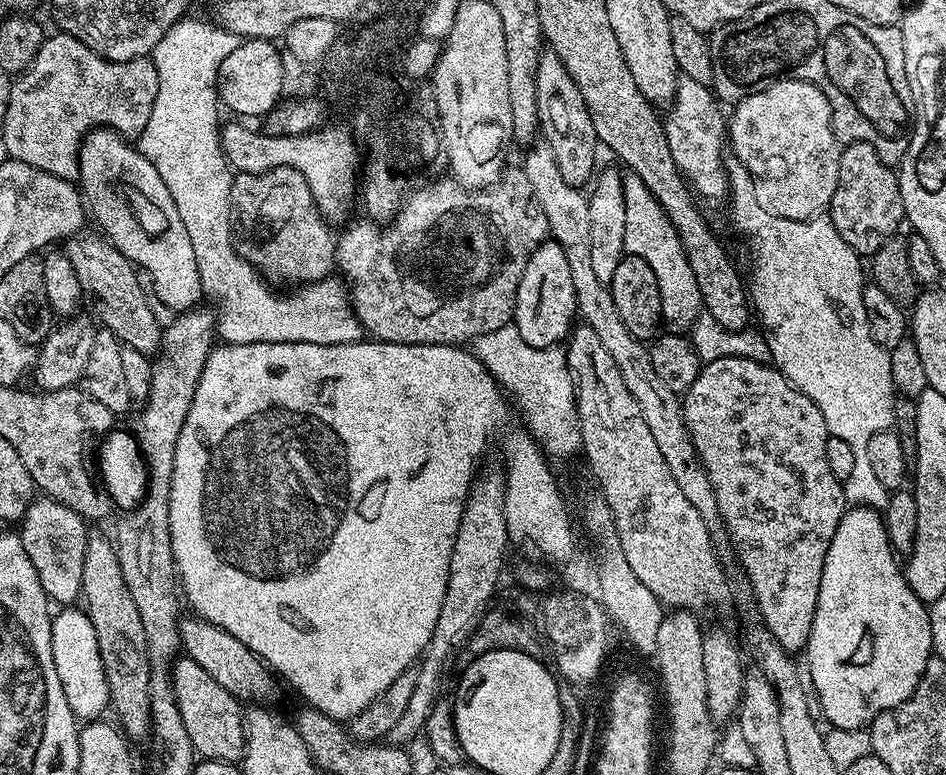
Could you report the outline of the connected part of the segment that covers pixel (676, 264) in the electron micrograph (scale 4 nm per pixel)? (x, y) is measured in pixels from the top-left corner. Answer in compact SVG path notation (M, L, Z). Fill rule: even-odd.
M625 171L624 197L626 198L626 248L629 253L639 254L654 270L654 278L658 282L658 290L662 298L662 320L672 330L691 329L693 322L700 316L702 301L698 282L694 278L694 270L690 270L690 262L684 253L682 242L674 226L660 203L646 190L642 178Z

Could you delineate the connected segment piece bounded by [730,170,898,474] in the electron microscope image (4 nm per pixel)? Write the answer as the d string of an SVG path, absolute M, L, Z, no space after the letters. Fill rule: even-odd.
M737 170L730 176L730 201L732 200L732 224L744 236L749 236L748 248L752 251L752 280L750 276L750 304L754 309L755 319L760 319L759 327L762 329L765 338L770 346L770 354L772 355L772 364L779 368L781 374L786 377L793 386L802 394L806 394L806 398L810 398L810 402L814 402L818 406L818 410L822 410L822 418L826 418L826 426L828 427L828 435L834 438L842 438L842 442L850 445L850 450L854 450L854 462L856 463L857 473L864 474L868 472L868 459L866 458L866 442L870 442L870 438L874 438L874 434L889 431L893 427L892 419L894 418L894 402L897 398L897 390L892 381L892 371L890 370L890 358L888 357L889 349L884 348L878 342L874 342L874 338L870 334L870 326L866 322L866 310L862 306L862 294L864 293L864 285L866 283L866 268L862 265L862 258L853 248L846 246L846 242L842 242L842 234L838 234L838 230L834 230L832 221L827 215L821 214L812 216L809 220L791 220L790 218L778 218L774 214L770 214L760 205L754 184L751 179L746 178L743 171Z

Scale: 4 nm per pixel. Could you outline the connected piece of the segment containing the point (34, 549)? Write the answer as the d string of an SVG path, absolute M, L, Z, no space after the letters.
M38 496L28 505L20 527L20 541L42 582L43 592L55 603L62 602L64 606L75 603L81 595L83 559L88 541L84 518L52 497Z

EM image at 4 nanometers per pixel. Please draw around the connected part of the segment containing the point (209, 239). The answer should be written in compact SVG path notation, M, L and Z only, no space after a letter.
M184 18L173 25L154 46L150 55L154 62L154 70L158 70L158 98L154 98L150 122L146 122L146 130L142 130L138 138L140 152L154 166L154 170L158 170L162 182L166 182L166 190L170 190L170 198L174 198L174 206L178 206L178 218L182 218L182 226L186 226L186 234L190 234L190 243L194 245L201 293L216 303L214 315L218 321L218 336L223 343L355 344L363 341L366 336L365 330L352 308L349 289L339 279L329 278L321 280L318 284L306 284L289 291L292 292L289 296L279 296L278 293L271 292L276 290L270 287L269 281L236 252L230 198L234 172L220 144L222 119L220 120L221 109L218 107L216 79L222 66L222 58L238 50L240 43L241 36L230 34L230 30L221 28L215 22L203 24L200 20Z

